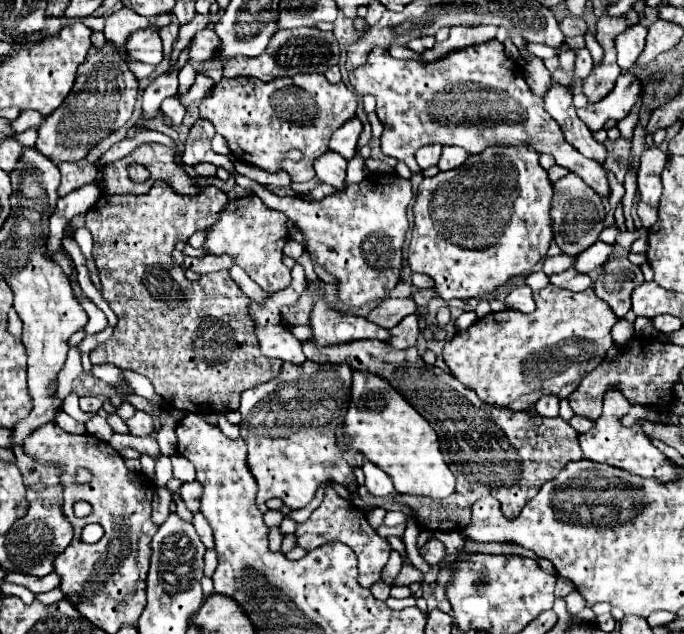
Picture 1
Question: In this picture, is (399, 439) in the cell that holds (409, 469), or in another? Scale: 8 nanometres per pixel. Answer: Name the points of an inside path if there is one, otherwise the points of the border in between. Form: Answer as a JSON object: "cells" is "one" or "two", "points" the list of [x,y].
{"cells":"one","points":[[407,454]]}

